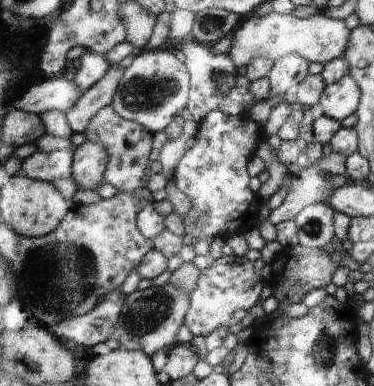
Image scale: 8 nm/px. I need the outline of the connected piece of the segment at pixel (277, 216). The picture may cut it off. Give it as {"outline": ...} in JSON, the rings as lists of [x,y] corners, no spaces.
{"outline":[[[334,152],[332,155],[324,155],[316,162],[304,162],[297,168],[292,168],[288,177],[285,179],[289,189],[289,196],[281,207],[272,211],[272,214],[269,216],[270,221],[279,226],[285,221],[296,220],[297,215],[299,215],[303,209],[313,204],[326,203],[325,199],[327,199],[329,193],[333,191],[333,184],[328,180],[328,178],[330,178],[329,175],[342,175],[350,179],[348,157]]]}

